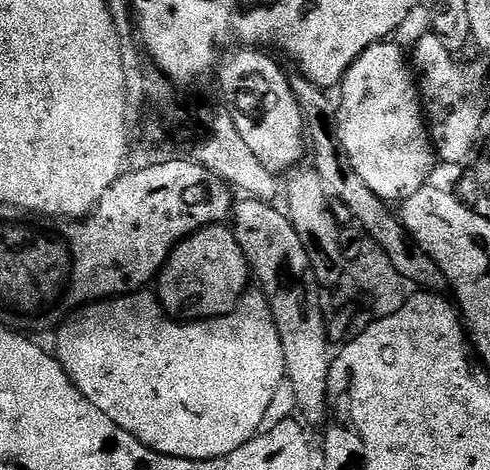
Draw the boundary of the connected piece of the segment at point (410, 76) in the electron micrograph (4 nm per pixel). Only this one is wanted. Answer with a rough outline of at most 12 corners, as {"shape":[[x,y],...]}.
{"shape":[[408,54],[349,67],[343,156],[402,202],[432,180],[433,146]]}

